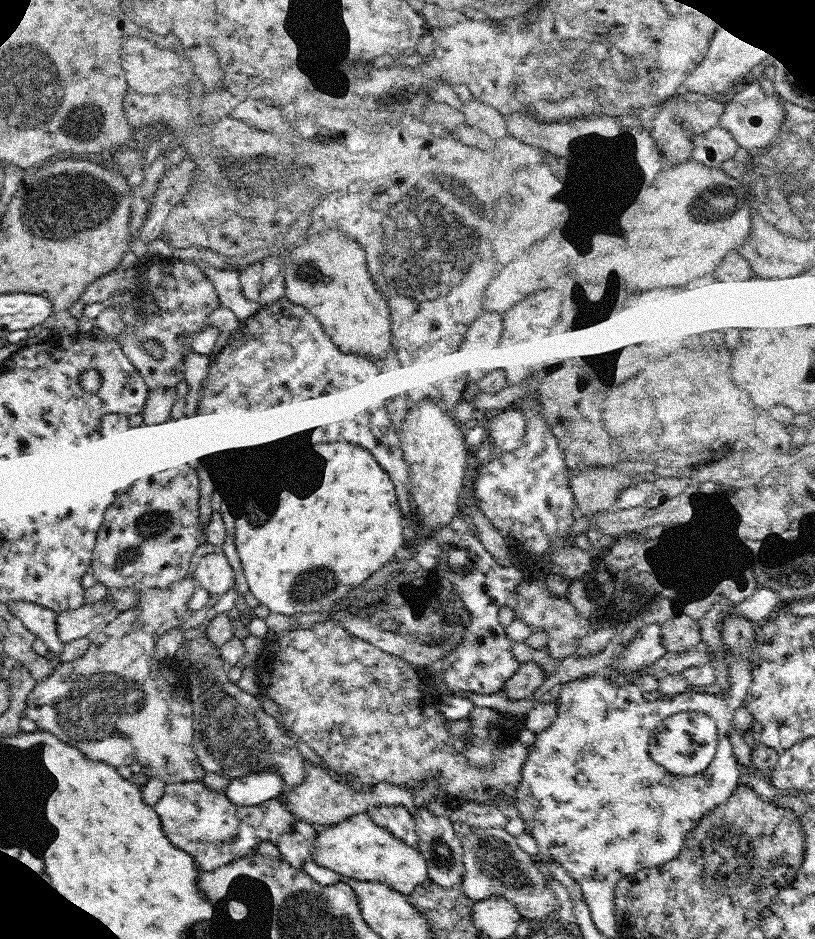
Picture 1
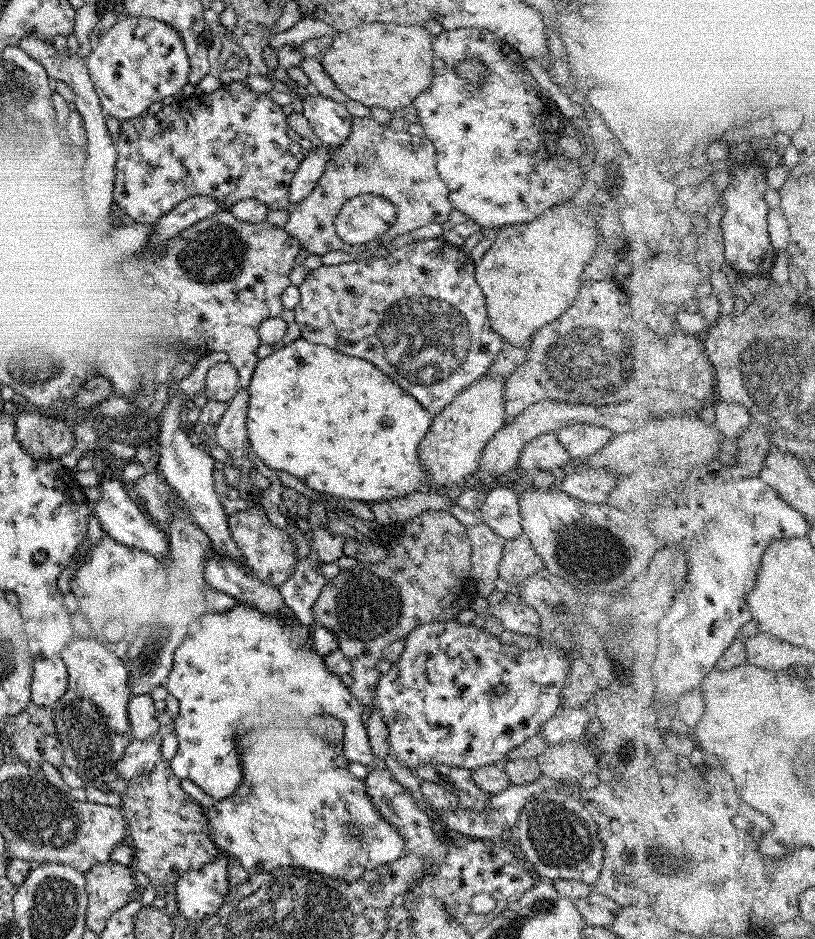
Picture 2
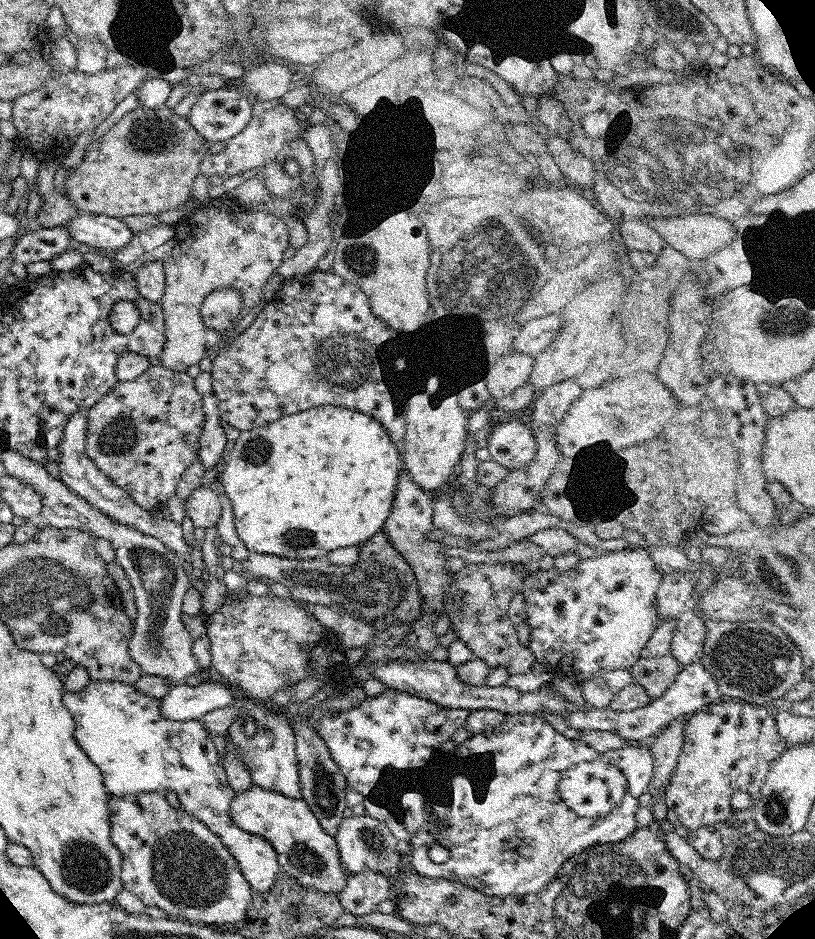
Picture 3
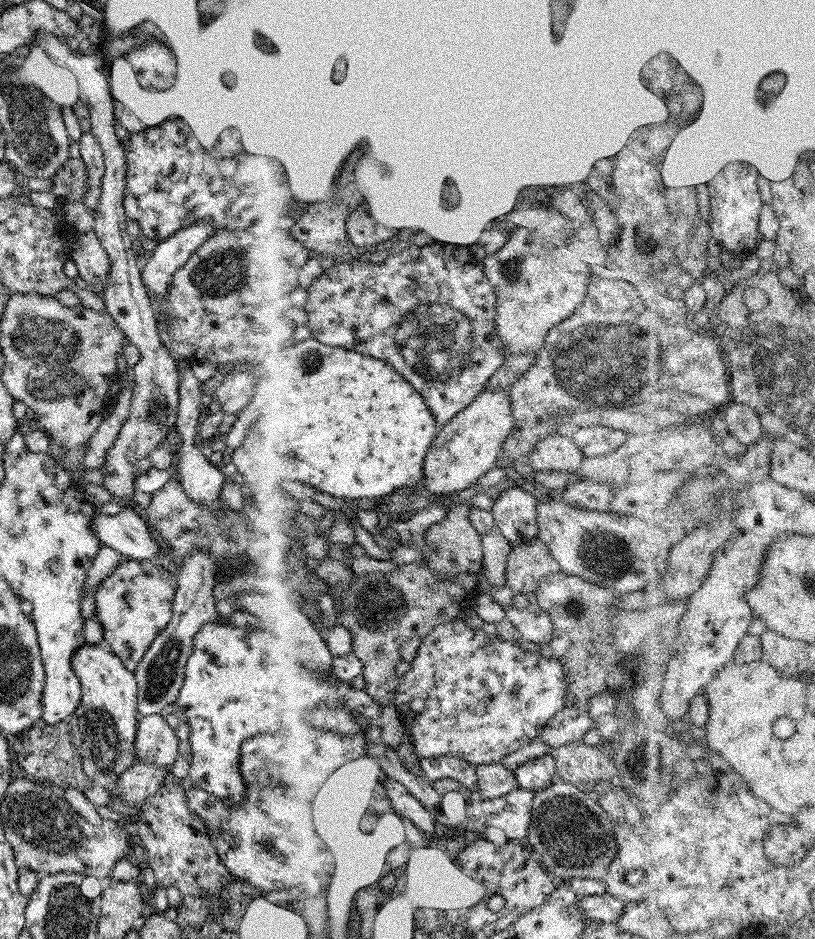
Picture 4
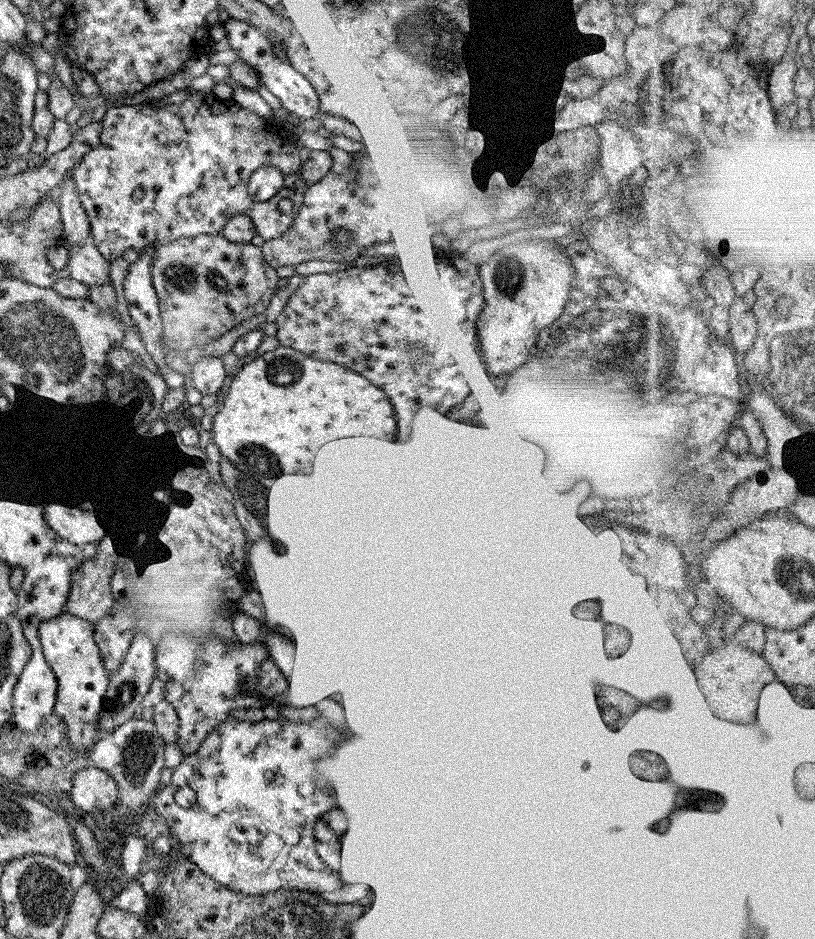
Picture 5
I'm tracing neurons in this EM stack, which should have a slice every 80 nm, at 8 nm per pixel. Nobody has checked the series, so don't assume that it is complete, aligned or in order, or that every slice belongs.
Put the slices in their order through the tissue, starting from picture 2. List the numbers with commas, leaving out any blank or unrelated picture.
2, 4, 3, 5, 1

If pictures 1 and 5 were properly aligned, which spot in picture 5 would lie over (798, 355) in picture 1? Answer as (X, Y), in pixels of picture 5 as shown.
(750, 701)

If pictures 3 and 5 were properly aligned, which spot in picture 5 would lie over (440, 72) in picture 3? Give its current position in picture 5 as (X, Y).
(691, 170)

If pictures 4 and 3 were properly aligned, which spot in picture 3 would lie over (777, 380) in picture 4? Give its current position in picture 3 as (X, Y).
(635, 179)

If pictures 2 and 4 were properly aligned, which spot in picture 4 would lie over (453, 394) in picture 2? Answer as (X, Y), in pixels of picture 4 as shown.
(464, 393)

